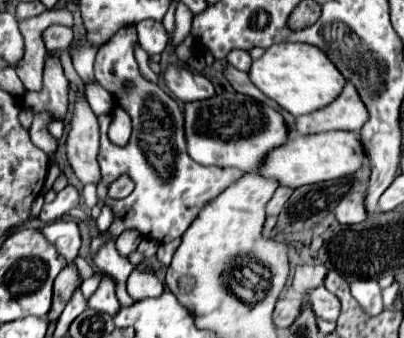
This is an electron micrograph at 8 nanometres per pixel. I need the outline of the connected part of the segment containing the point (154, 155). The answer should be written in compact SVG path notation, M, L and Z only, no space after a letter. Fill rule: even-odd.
M134 27L120 29L104 45L104 49L97 52L94 62L96 80L114 99L120 99L120 107L132 117L130 141L124 147L114 145L108 147L108 151L104 151L104 175L98 183L96 195L112 209L114 221L108 229L110 239L92 255L94 267L100 273L108 273L110 277L116 279L116 297L120 305L125 307L134 303L126 293L126 279L132 273L132 263L118 257L114 247L116 237L126 229L134 229L140 235L146 235L148 239L168 243L188 229L188 225L196 219L202 207L206 207L206 203L216 199L220 191L224 191L234 179L242 175L240 169L198 165L188 155L184 139L184 111L156 83L140 75L132 45L134 39L136 39ZM124 83L132 83L132 91L128 91L128 95L124 95ZM124 173L130 175L132 181L136 183L134 193L130 193L126 199L120 201L110 199L106 185L110 185Z

